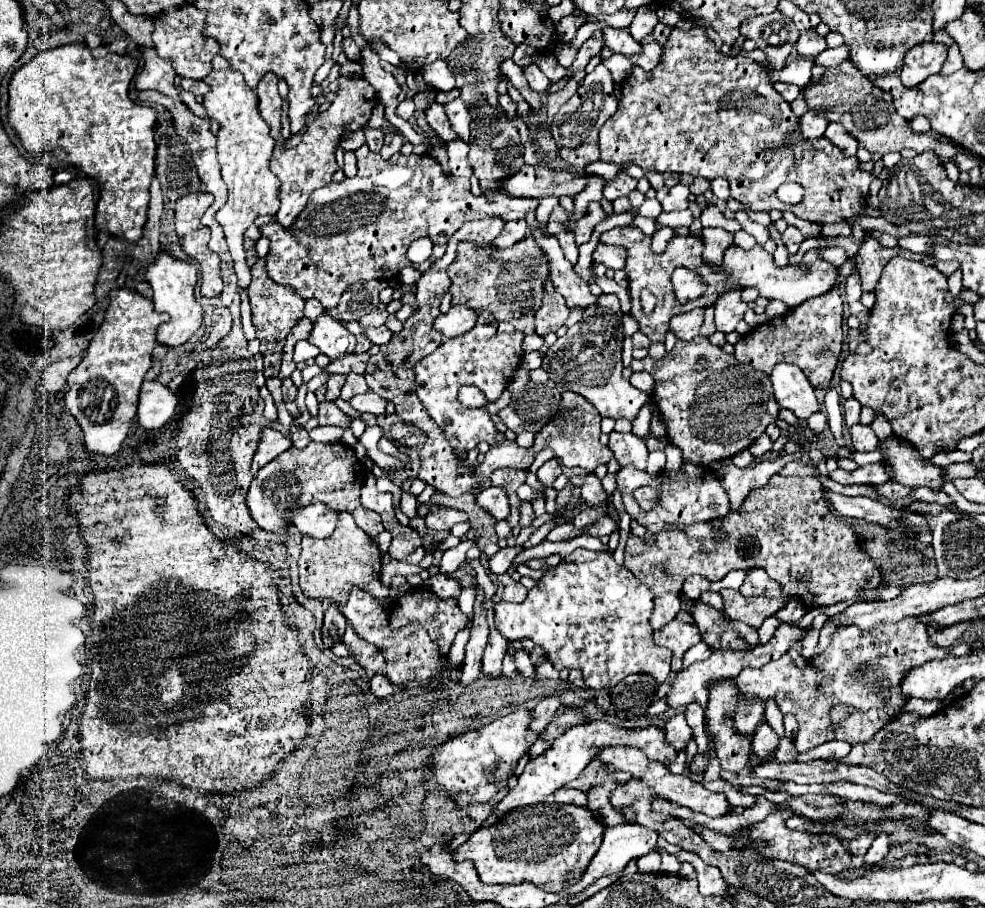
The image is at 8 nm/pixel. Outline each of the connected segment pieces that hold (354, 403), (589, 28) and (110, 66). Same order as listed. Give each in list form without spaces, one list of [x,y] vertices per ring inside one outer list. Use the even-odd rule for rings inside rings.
[[[366,392],[362,396],[356,396],[350,400],[350,406],[358,412],[370,412],[374,416],[380,416],[386,412],[386,400],[380,398],[378,394],[374,392]]]
[[[588,22],[588,24],[580,26],[576,32],[576,38],[572,40],[572,46],[582,46],[596,30],[604,30],[604,28],[606,28],[604,22]]]
[[[66,44],[38,52],[30,62],[14,72],[8,86],[8,118],[24,148],[34,156],[44,154],[48,148],[58,160],[78,166],[90,178],[96,178],[102,192],[96,204],[96,228],[128,242],[136,242],[142,236],[148,218],[150,182],[154,178],[156,160],[156,112],[152,108],[138,106],[128,98],[128,86],[136,74],[136,68],[138,58],[114,54],[108,46],[98,46],[96,54],[86,44]]]

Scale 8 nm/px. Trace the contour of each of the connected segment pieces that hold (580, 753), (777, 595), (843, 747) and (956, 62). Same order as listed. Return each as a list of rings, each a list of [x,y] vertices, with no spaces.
[[[590,722],[590,724],[578,724],[572,726],[570,730],[566,730],[562,736],[558,736],[554,740],[554,744],[540,754],[538,758],[534,758],[532,762],[526,764],[524,772],[518,776],[518,784],[514,788],[510,788],[510,792],[506,794],[506,798],[494,808],[496,816],[504,816],[508,810],[518,808],[518,806],[528,806],[528,804],[538,804],[544,802],[546,796],[554,794],[556,790],[560,790],[562,786],[570,784],[572,780],[576,780],[580,776],[580,772],[598,756],[598,750],[602,748],[610,748],[610,746],[630,746],[630,748],[638,748],[642,750],[650,760],[656,762],[666,762],[666,760],[676,760],[676,752],[674,748],[666,742],[664,732],[660,728],[640,728],[640,730],[626,730],[626,728],[618,728],[612,726],[608,722]]]
[[[750,568],[750,570],[746,572],[746,580],[744,580],[744,584],[740,586],[740,594],[743,596],[764,595],[784,603],[784,596],[782,596],[780,584],[770,578],[770,576],[766,574],[766,570],[762,570],[762,568]]]
[[[832,740],[828,744],[822,744],[814,750],[808,750],[808,752],[799,753],[796,761],[800,763],[810,762],[810,760],[840,760],[844,756],[848,756],[850,752],[850,744],[848,742],[840,742],[840,740]]]
[[[954,44],[954,46],[950,46],[950,50],[948,50],[948,58],[946,58],[946,62],[944,62],[944,66],[942,66],[940,72],[942,72],[944,76],[948,76],[948,74],[960,70],[962,66],[964,66],[964,62],[962,62],[962,54],[960,54],[958,46]]]

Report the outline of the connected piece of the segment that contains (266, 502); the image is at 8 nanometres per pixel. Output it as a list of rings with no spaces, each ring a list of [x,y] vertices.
[[[310,442],[306,448],[292,446],[290,450],[274,458],[274,462],[258,470],[258,474],[254,476],[246,496],[250,516],[254,514],[266,514],[266,518],[276,518],[278,514],[290,516],[294,510],[306,506],[312,500],[320,500],[338,512],[354,512],[354,508],[360,504],[362,486],[360,468],[364,468],[364,464],[356,458],[354,450],[342,442],[328,444]]]

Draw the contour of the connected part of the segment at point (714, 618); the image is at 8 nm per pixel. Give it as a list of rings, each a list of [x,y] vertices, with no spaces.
[[[690,600],[690,602],[692,602],[692,606],[690,606],[688,614],[692,616],[694,624],[698,626],[702,640],[704,640],[712,650],[750,650],[750,644],[726,622],[726,618],[724,618],[722,612],[718,612],[716,608],[704,604],[702,600]]]

